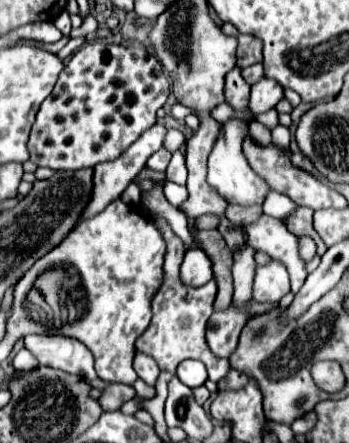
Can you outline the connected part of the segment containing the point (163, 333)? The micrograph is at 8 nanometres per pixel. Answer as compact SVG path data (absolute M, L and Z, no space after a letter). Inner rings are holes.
M154 219L154 221L162 229L162 233L166 237L166 243L168 243L166 259L164 259L164 283L152 299L152 321L150 321L150 327L136 341L136 351L154 357L158 367L162 371L170 371L170 373L174 373L176 367L182 361L198 359L206 365L210 381L218 383L222 377L226 377L226 373L230 369L230 363L228 363L228 359L220 359L220 357L212 355L212 351L210 351L210 347L204 339L206 323L212 315L212 303L214 303L214 297L216 297L216 281L212 279L202 287L182 285L180 265L182 265L182 257L184 257L184 245L170 231L170 227L164 219Z

